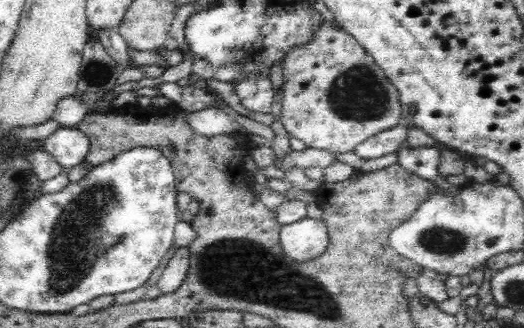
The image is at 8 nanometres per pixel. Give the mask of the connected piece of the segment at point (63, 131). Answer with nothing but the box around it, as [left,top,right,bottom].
[42,127,90,170]

